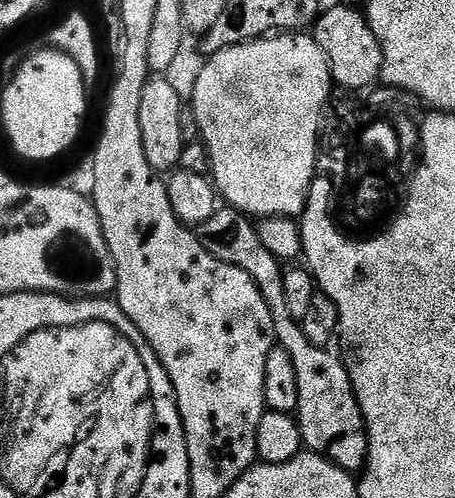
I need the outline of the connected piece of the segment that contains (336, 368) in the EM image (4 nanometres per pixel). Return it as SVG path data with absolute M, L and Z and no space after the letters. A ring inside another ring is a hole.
M219 207L203 224L199 226L199 236L203 247L215 255L223 263L231 263L239 267L239 271L247 271L251 279L259 287L267 307L271 311L271 323L273 324L273 335L276 344L291 355L291 363L295 363L295 379L299 382L299 403L297 404L297 425L301 429L301 444L308 452L318 453L320 457L325 457L331 463L335 463L341 469L350 471L361 471L365 468L365 460L369 454L369 436L365 430L365 420L363 411L357 402L357 396L353 390L353 384L349 378L349 372L345 370L345 362L340 356L337 357L328 348L320 349L303 335L301 322L296 321L291 315L291 310L287 308L287 295L283 292L283 275L285 269L282 262L278 261L271 251L267 251L267 246L259 240L259 231L256 224L246 214L239 212L232 207Z

